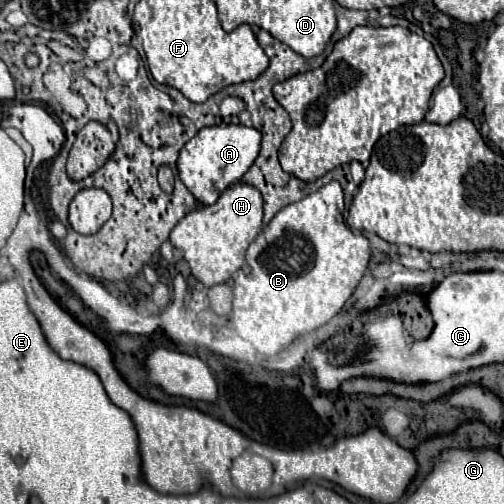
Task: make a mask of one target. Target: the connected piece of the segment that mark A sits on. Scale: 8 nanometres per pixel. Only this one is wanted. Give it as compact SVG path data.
M242 124L228 126L208 126L198 130L198 134L184 144L178 156L178 176L184 186L202 204L214 204L220 194L236 184L244 172L252 166L260 152L260 132Z

